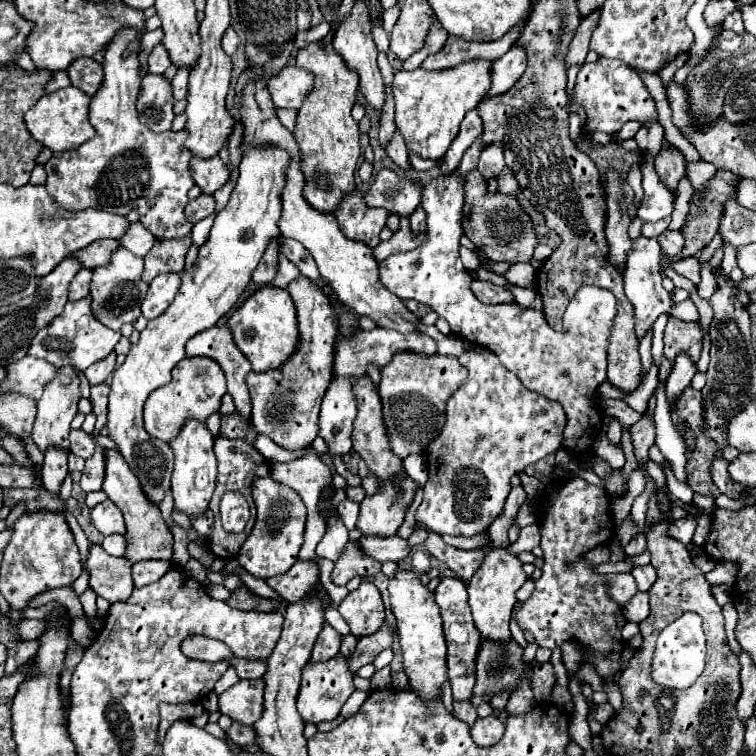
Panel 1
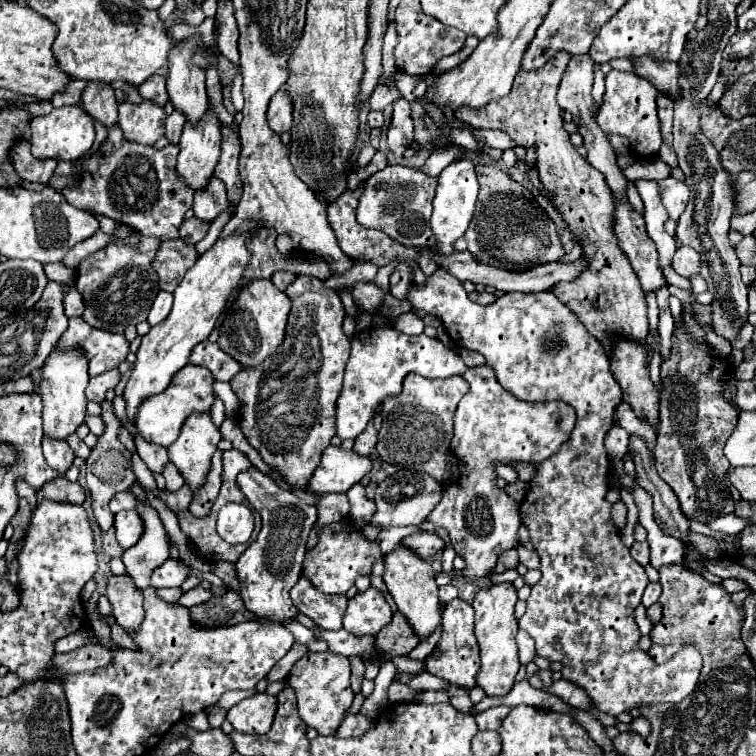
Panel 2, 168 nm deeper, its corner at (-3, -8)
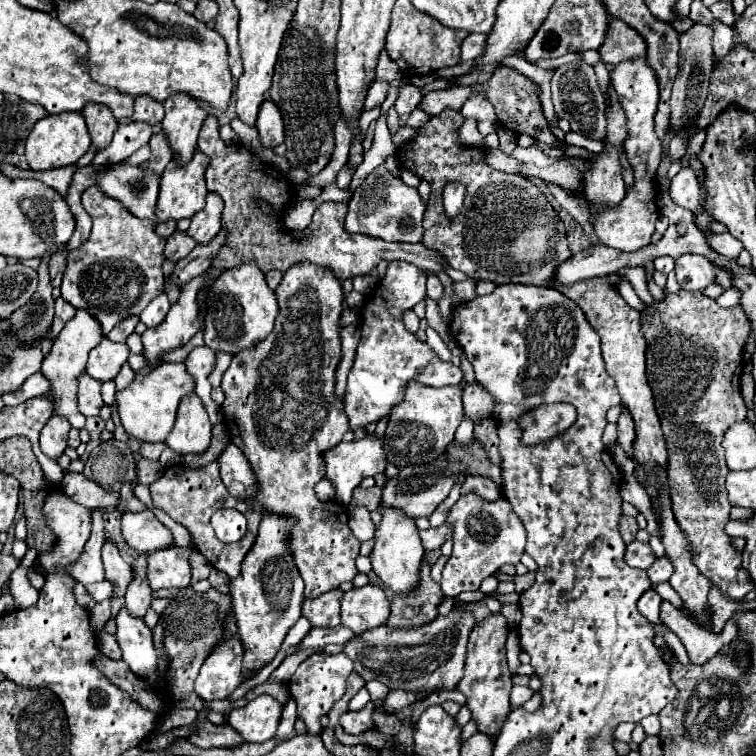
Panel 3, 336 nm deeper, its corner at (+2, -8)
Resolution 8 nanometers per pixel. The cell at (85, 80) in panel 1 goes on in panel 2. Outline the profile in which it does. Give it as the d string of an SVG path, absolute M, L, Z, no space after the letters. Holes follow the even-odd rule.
M90 82L88 88L82 92L82 104L84 110L106 128L118 122L118 100L114 96L114 90L106 84Z

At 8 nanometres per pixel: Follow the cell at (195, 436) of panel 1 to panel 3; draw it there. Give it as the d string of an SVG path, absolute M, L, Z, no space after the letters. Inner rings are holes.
M197 394L183 398L177 410L177 422L165 444L177 454L203 454L211 444L211 422Z

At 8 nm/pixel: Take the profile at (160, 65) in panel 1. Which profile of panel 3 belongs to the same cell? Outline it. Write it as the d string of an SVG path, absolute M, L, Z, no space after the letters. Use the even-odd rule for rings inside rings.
M147 94L137 96L135 98L135 112L133 112L133 120L141 120L141 122L149 122L149 124L157 124L163 120L163 104L155 102L153 98L147 98Z

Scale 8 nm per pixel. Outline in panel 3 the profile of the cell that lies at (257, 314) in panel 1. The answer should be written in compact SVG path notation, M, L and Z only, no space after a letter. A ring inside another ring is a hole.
M245 264L223 272L207 292L207 312L205 312L205 346L211 350L223 350L229 354L239 354L255 342L263 342L273 330L277 316L277 298L267 286L263 272L255 264Z

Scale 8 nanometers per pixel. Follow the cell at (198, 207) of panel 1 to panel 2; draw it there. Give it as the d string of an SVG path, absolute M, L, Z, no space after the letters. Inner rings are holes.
M198 218L184 220L182 226L180 226L180 238L182 238L184 242L188 242L188 244L196 244L196 242L200 242L200 240L206 236L208 226L210 226L210 224L200 222Z

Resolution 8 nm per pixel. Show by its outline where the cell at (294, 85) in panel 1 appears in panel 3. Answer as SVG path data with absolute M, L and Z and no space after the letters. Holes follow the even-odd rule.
M265 100L261 104L261 110L259 110L259 116L257 116L255 128L257 128L259 136L261 136L263 146L275 148L277 144L281 144L285 140L283 118L281 118L277 106L271 100Z

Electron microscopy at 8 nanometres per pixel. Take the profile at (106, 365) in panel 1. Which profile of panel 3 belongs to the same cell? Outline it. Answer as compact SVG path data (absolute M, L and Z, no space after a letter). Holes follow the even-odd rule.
M81 374L81 376L79 376L77 400L79 400L79 412L81 412L83 416L99 416L99 410L101 410L101 406L103 406L101 384L103 384L103 382L91 378L89 374Z

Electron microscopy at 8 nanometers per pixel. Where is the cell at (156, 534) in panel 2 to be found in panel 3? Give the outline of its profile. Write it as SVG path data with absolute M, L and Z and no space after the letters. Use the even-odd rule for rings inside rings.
M139 554L133 560L133 570L135 570L135 578L131 582L131 586L127 586L127 594L125 594L125 606L131 614L143 618L147 608L151 606L151 588L147 586L147 558L149 554Z

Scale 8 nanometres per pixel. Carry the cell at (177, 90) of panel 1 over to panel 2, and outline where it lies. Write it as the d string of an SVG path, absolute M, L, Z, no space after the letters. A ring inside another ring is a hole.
M172 112L172 114L166 118L166 124L164 124L166 134L164 134L164 136L168 138L170 144L178 144L184 124L186 124L186 118L184 118L184 114L180 114L180 112Z

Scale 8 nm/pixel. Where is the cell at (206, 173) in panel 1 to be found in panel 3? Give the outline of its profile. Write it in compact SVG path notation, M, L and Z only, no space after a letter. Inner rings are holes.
M207 194L205 208L191 218L191 226L187 232L199 244L207 244L221 230L221 212L223 212L223 200L219 198L219 194Z

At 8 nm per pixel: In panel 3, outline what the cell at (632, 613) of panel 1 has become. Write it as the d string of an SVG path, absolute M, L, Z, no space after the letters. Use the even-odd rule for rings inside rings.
M667 600L661 602L659 618L663 620L663 624L667 628L671 628L679 636L679 640L683 642L683 646L689 652L689 658L695 664L703 664L713 654L717 654L719 648L723 648L725 644L731 644L737 638L737 624L735 620L729 620L727 626L719 634L715 634L711 630L705 630L705 628L693 624L693 620L687 618L687 614L683 610L675 608Z

